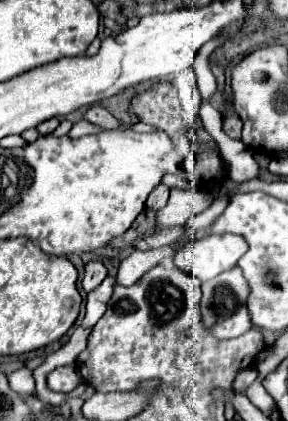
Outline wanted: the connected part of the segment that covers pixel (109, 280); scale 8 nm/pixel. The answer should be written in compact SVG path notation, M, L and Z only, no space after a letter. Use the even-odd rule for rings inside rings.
M108 275L98 289L88 293L88 297L86 297L86 317L82 321L84 327L94 327L96 321L104 315L106 303L108 303L108 299L112 295L112 289L114 289L114 283L116 283L116 277Z

